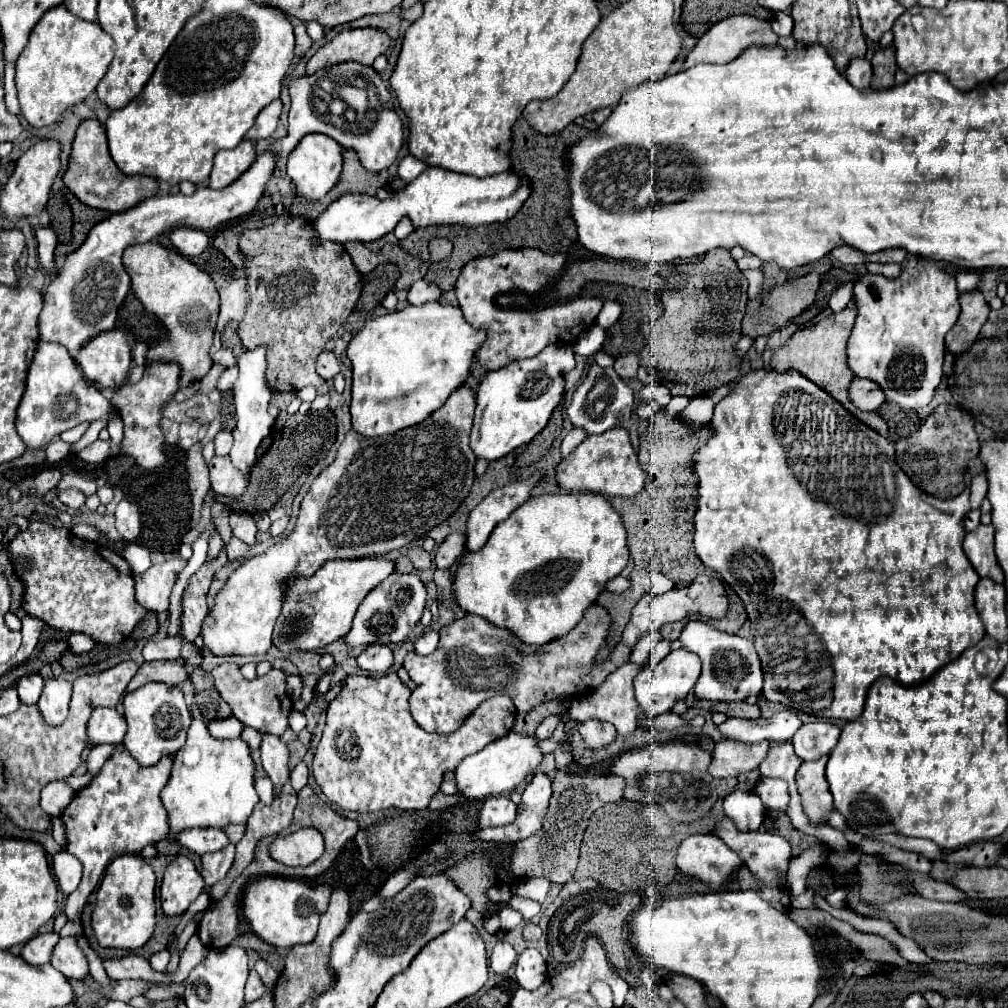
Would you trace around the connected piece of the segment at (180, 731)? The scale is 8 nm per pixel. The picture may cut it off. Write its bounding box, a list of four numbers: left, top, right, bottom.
[122,683,192,765]

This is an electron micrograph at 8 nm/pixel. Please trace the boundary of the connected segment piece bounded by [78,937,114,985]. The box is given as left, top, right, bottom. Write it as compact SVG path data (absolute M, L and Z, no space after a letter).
M78 937L78 941L80 941L80 945L82 945L82 949L84 949L86 957L88 957L92 979L94 979L94 981L98 981L100 985L112 985L114 981L112 981L110 977L106 977L106 973L104 973L104 967L102 967L102 961L100 961L98 953L96 953L96 951L92 951L92 947L88 945L88 941L86 941L84 937Z

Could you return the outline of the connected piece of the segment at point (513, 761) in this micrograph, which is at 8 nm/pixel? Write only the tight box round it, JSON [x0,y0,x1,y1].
[454,731,542,799]

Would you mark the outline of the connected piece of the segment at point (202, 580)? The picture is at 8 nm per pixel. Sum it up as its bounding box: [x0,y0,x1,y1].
[180,549,228,641]

